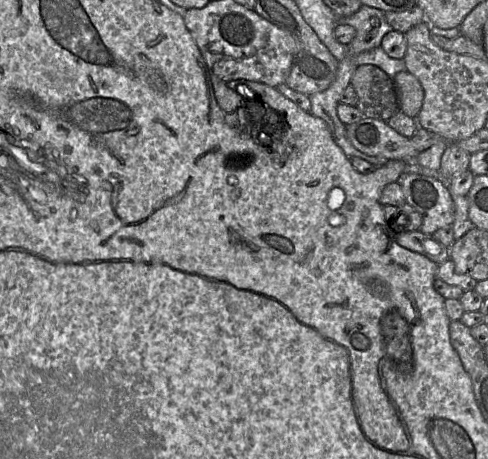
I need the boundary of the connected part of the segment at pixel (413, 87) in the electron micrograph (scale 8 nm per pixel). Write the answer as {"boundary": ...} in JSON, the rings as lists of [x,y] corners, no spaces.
{"boundary":[[[406,70],[397,73],[393,82],[400,111],[411,118],[416,118],[424,100],[424,90],[420,81]]]}

